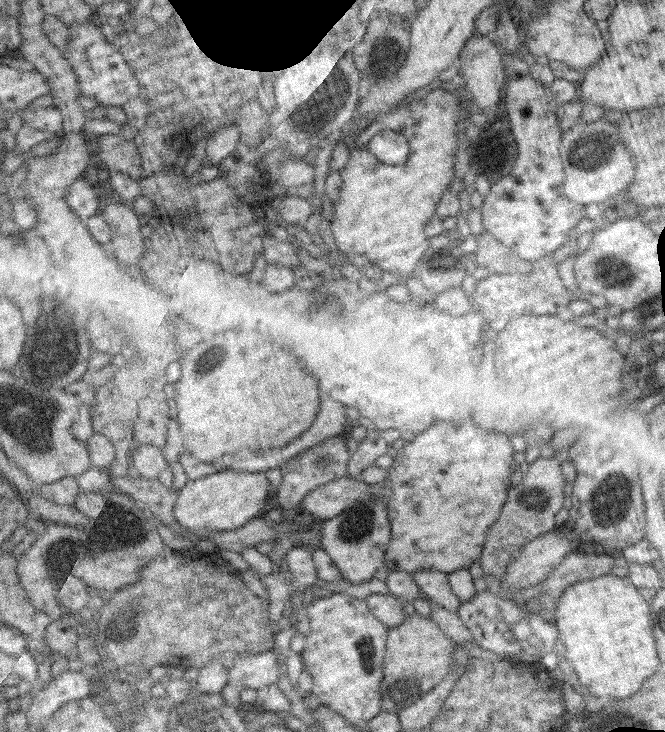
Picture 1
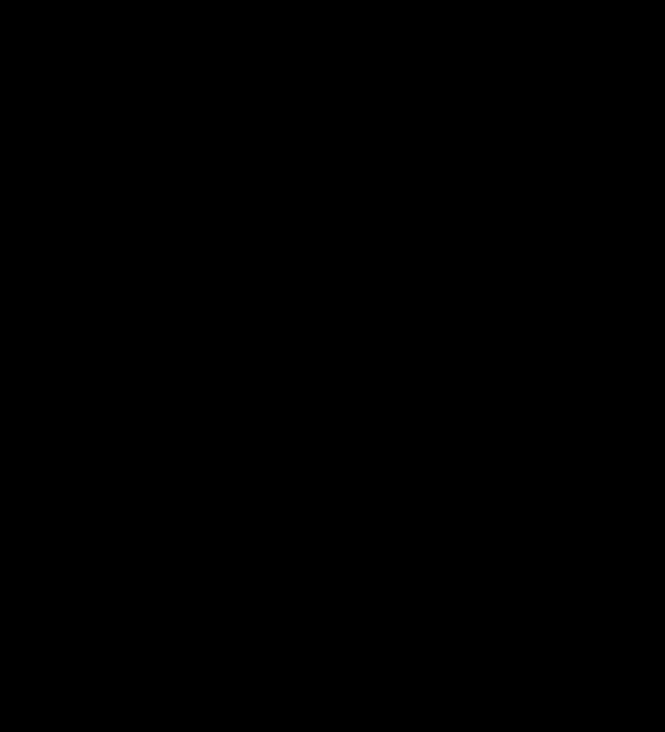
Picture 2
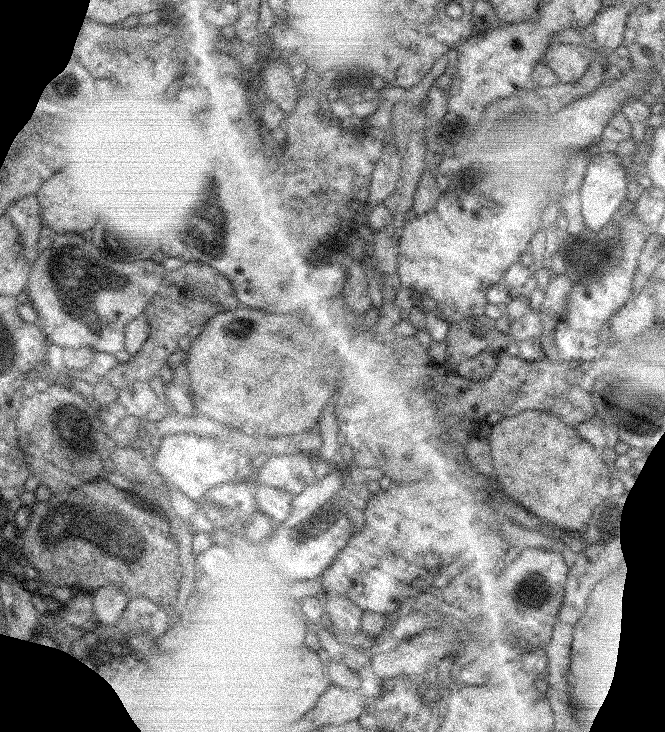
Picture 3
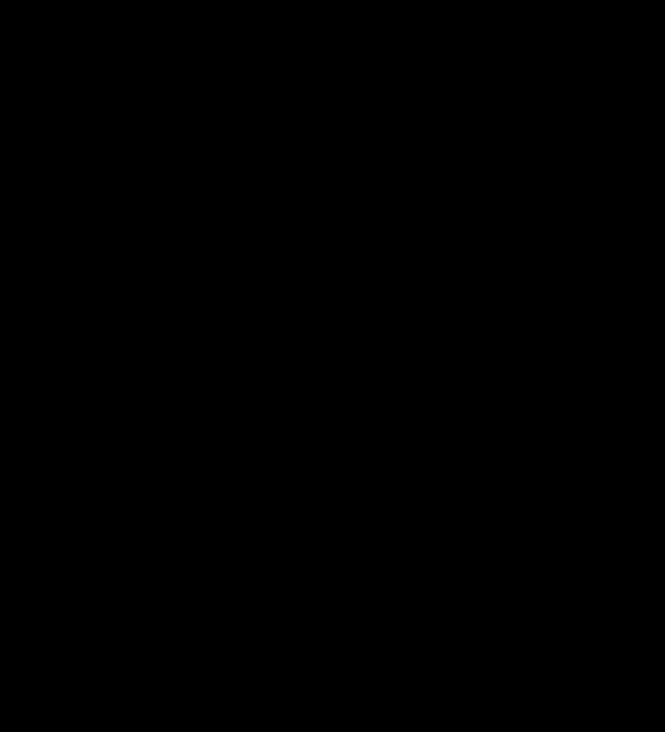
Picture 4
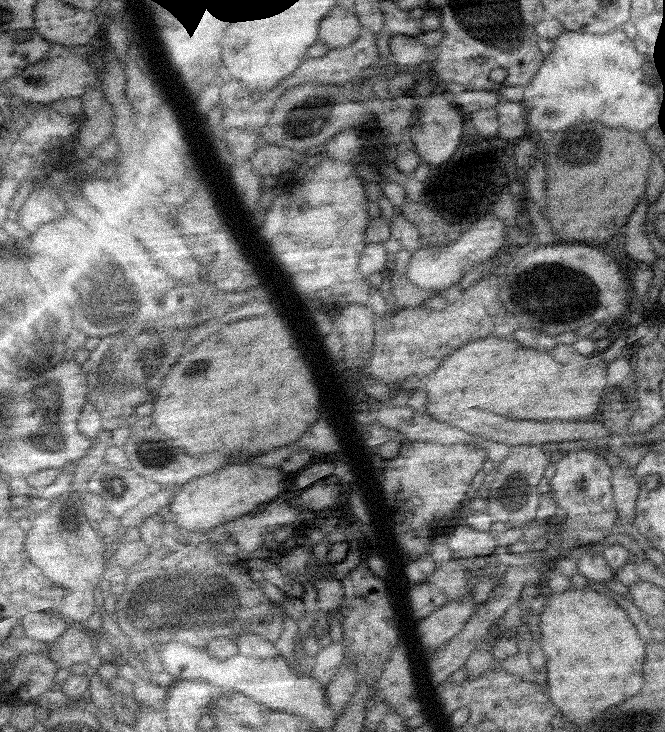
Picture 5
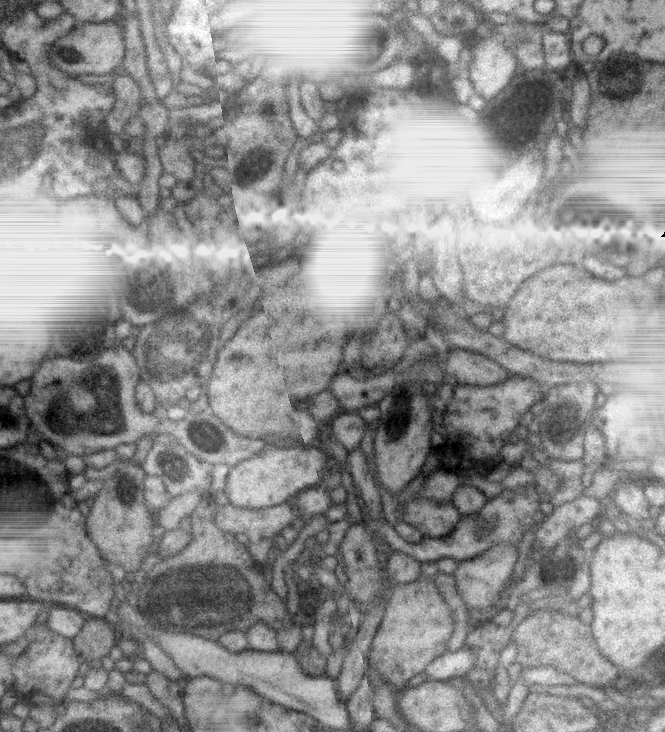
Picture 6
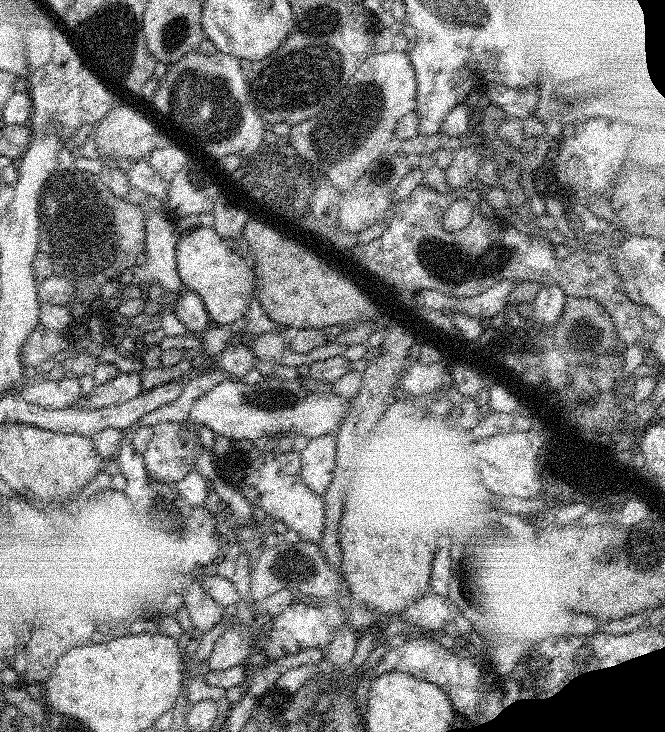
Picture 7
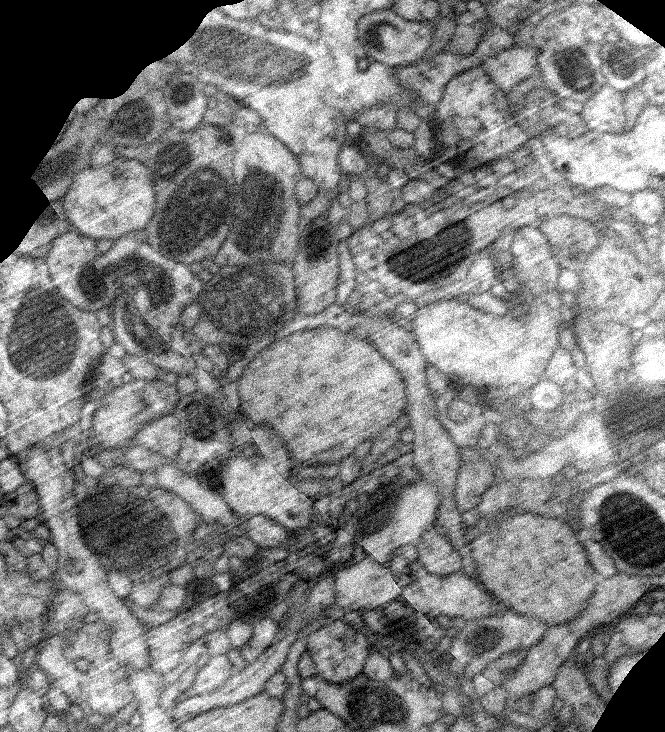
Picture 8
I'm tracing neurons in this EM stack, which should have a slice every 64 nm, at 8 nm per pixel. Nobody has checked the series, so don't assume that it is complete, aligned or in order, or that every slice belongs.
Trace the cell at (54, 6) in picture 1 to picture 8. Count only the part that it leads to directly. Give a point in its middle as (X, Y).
(413, 3)

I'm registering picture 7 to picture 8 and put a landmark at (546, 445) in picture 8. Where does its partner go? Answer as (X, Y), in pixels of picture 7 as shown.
(472, 441)

